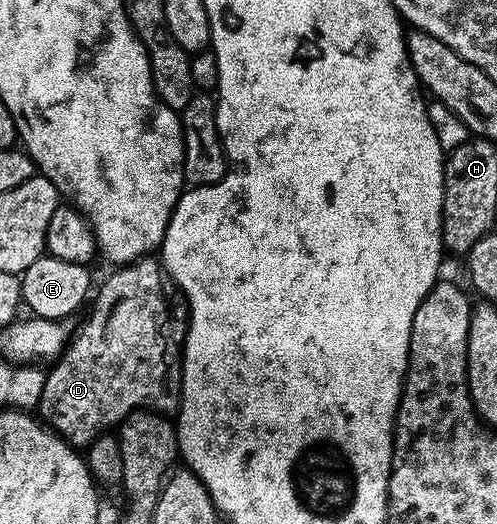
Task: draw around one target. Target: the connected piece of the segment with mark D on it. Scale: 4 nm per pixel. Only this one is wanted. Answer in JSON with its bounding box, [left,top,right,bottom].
[37,258,182,446]

